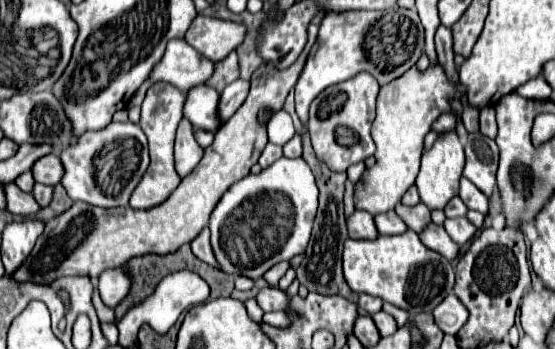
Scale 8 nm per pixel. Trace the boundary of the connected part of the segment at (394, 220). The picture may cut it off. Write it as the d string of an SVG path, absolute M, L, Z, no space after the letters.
M395 211L379 213L373 219L375 219L375 227L377 227L379 235L399 235L399 233L407 231L407 225L403 225L401 217Z

